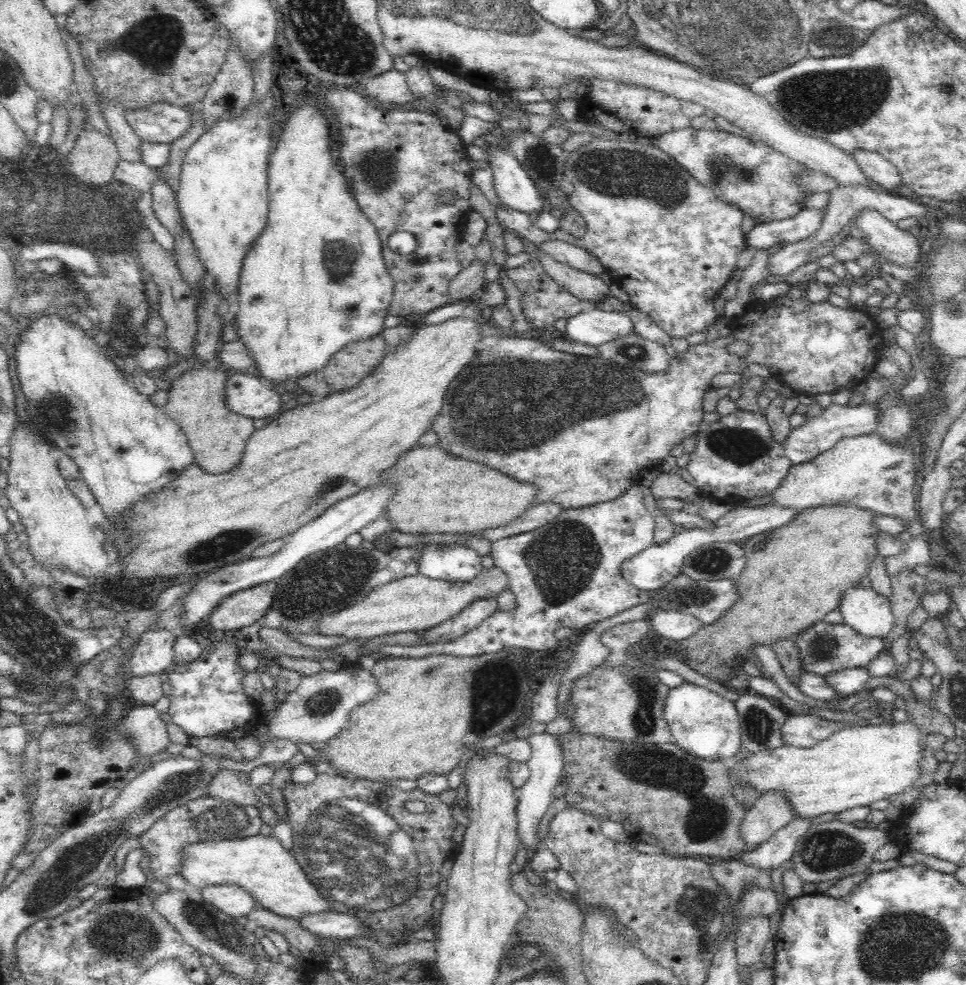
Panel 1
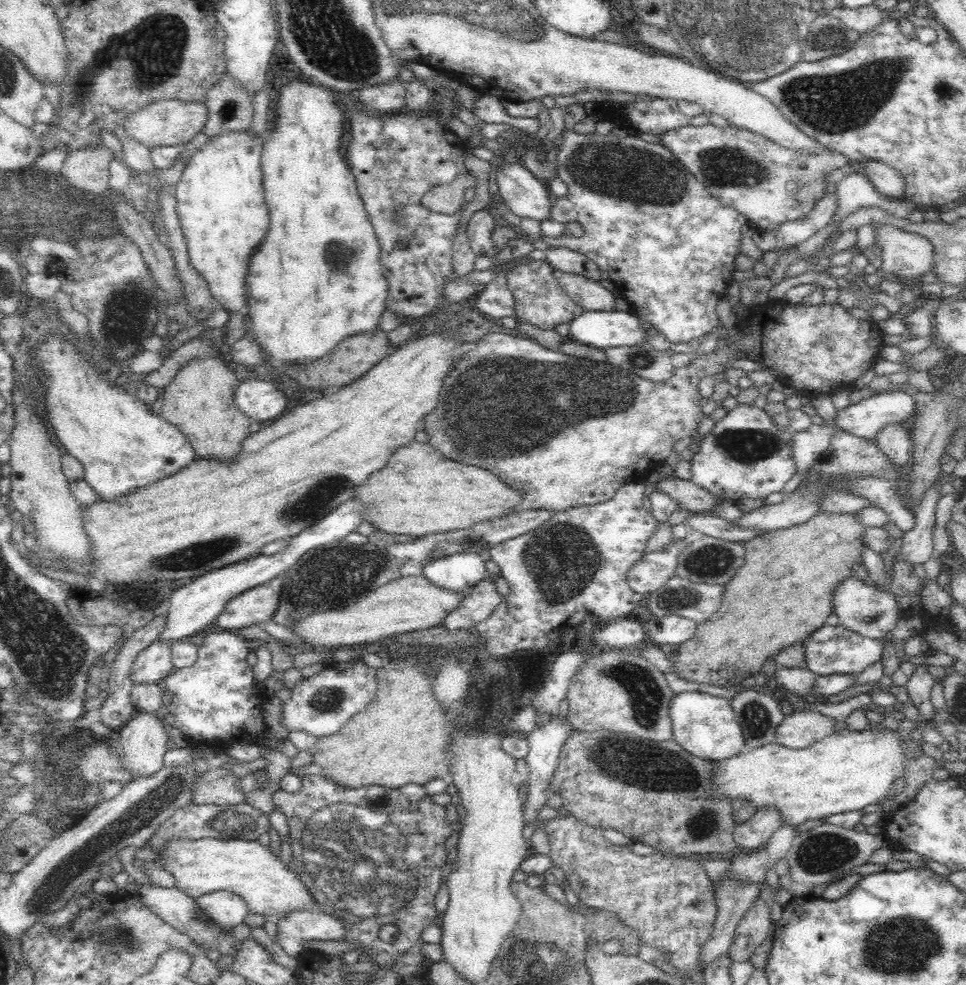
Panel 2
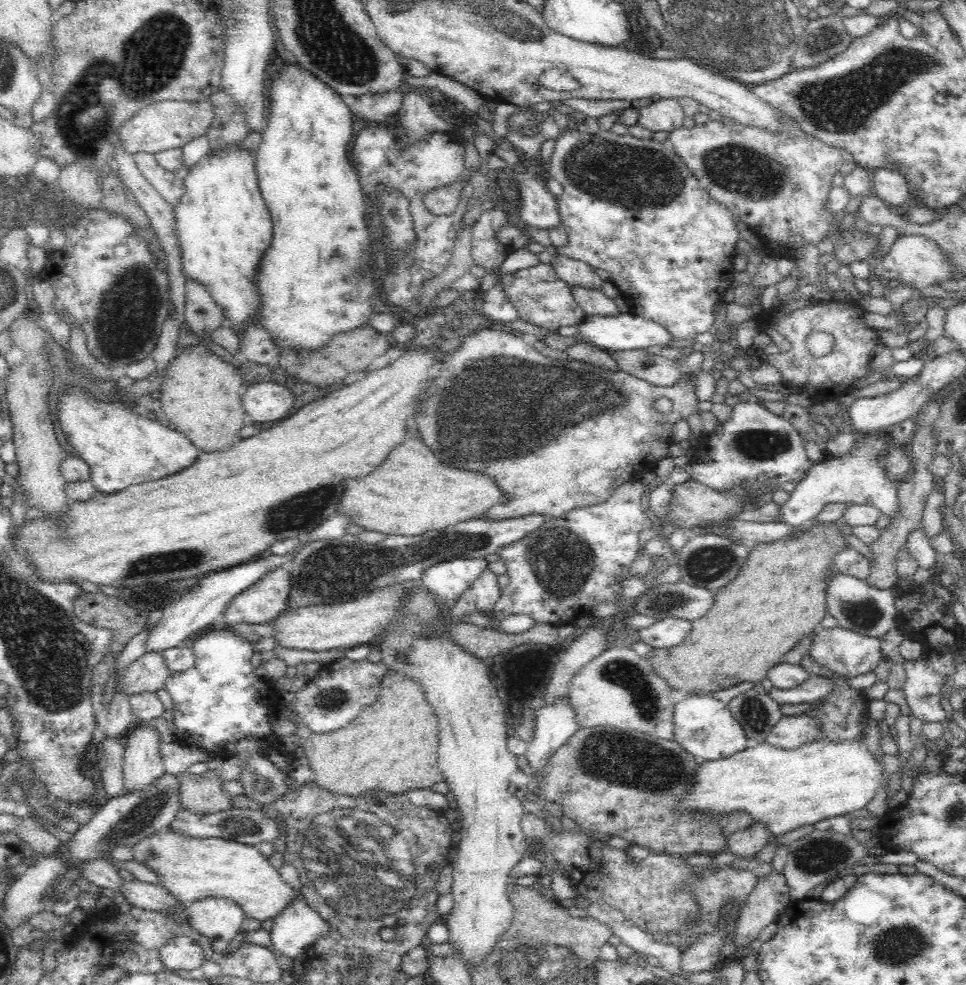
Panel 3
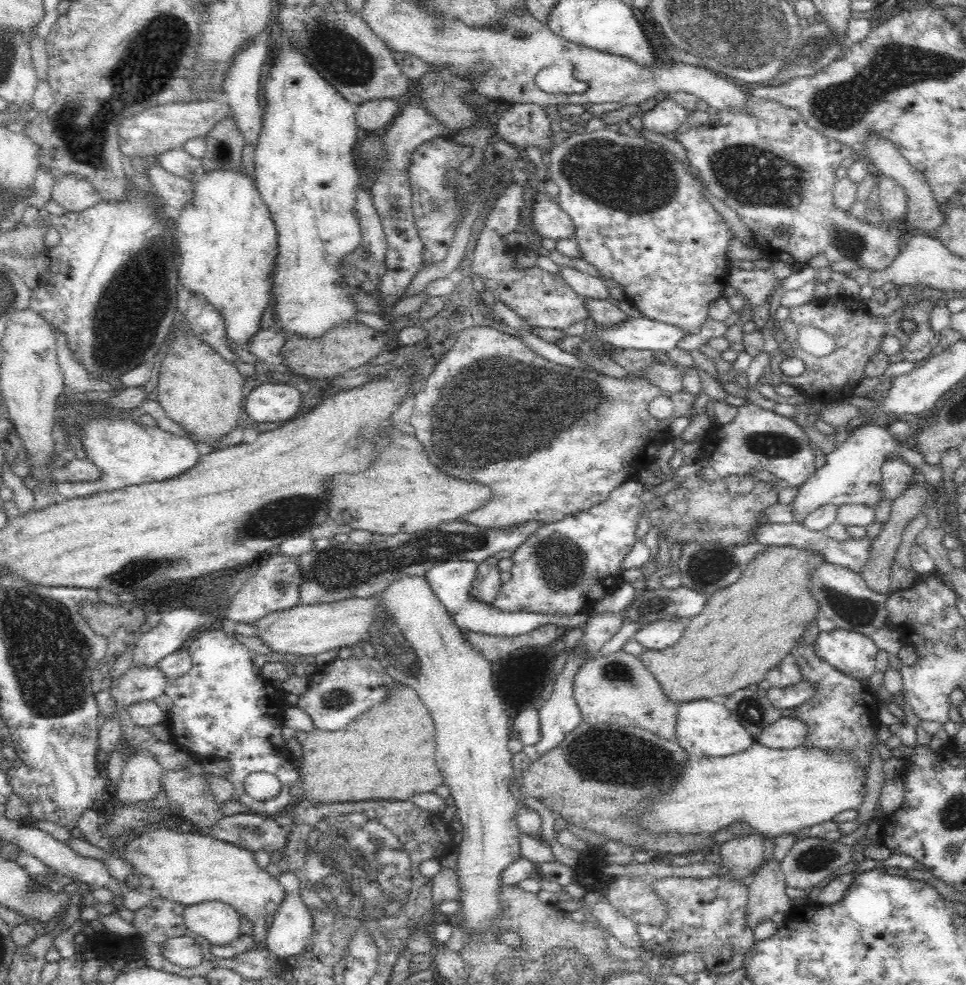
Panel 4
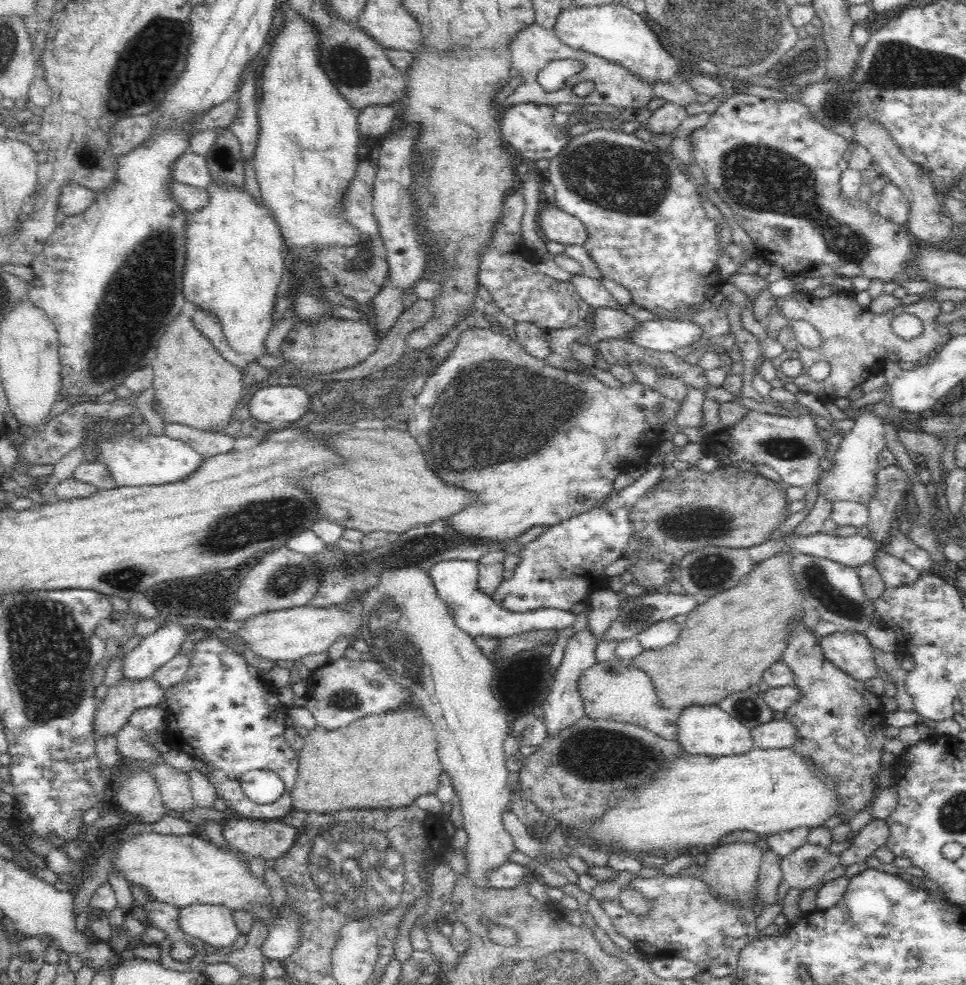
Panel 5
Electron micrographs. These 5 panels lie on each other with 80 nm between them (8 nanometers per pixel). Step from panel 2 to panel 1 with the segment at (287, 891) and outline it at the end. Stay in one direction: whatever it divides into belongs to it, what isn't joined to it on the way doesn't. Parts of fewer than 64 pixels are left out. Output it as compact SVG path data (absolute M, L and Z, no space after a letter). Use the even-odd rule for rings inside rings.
M273 833L254 834L244 838L222 839L219 841L197 842L185 846L183 850L183 865L180 867L181 874L191 887L201 890L204 886L212 884L239 884L243 886L250 896L255 898L260 907L264 907L280 916L289 916L290 918L299 919L307 914L318 914L331 910L330 903L320 894L320 891L312 884L310 878L301 869L296 862L294 855L290 850L284 848L284 845L273 835Z

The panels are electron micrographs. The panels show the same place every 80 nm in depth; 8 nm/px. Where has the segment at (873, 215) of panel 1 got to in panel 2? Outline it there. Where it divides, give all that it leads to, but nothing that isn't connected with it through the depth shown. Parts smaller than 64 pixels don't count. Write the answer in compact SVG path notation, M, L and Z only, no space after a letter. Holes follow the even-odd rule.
M870 222L868 224L874 230L874 244L875 248L880 249L881 254L881 268L886 276L893 279L901 279L911 284L918 284L918 276L931 272L934 265L932 265L932 256L934 256L934 249L932 243L925 236L921 234L900 230L891 224L885 222Z

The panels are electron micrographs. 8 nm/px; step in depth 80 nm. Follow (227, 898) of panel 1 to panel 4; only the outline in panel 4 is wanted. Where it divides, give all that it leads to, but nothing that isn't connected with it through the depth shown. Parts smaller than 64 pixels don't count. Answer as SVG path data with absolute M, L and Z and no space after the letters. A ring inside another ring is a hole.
M210 900L185 905L183 915L188 930L207 938L210 944L216 946L226 946L241 934L242 915L226 902Z

